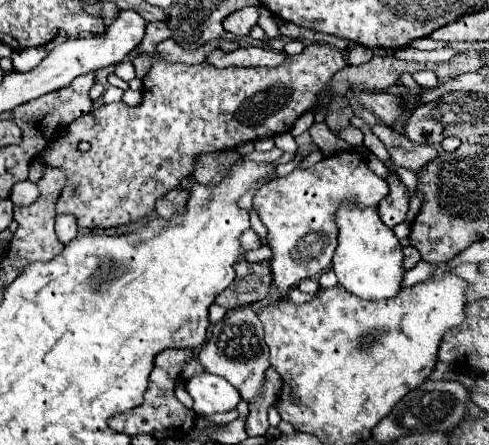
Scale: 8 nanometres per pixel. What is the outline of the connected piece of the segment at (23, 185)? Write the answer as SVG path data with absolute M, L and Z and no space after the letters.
M20 181L16 189L22 195L22 199L18 201L18 205L28 205L28 203L32 203L38 197L38 187L32 181Z

